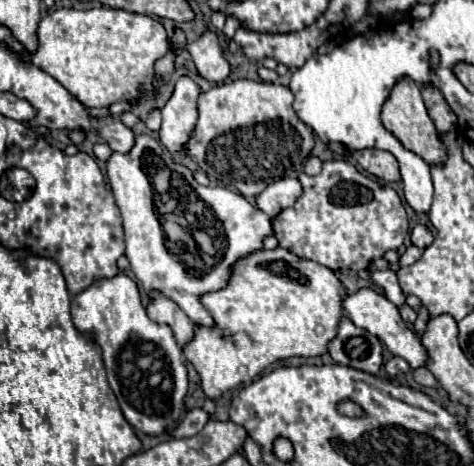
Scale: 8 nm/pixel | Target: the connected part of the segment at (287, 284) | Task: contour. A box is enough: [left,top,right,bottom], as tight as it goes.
[184,248,346,398]

